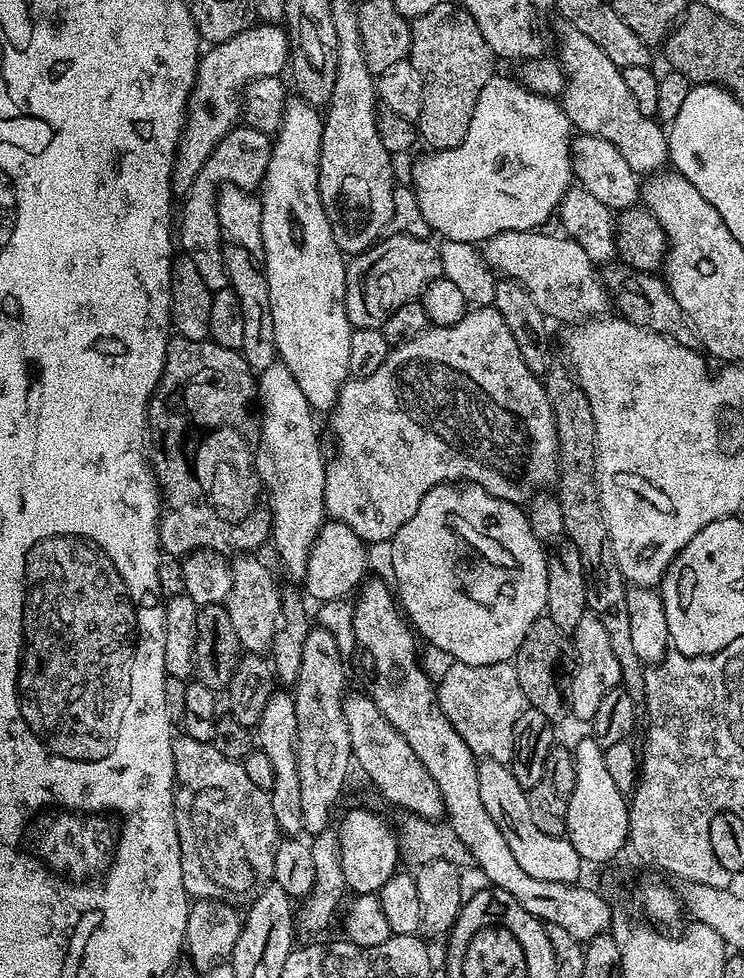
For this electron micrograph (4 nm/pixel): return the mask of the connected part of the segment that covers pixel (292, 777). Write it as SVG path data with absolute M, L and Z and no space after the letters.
M276 690L273 691L270 702L266 702L266 710L262 710L262 718L256 723L254 729L254 740L259 751L264 752L274 766L274 786L270 793L274 806L274 818L278 822L281 833L288 838L299 837L304 832L302 790L296 761L297 726L298 718L294 710L293 693L288 690Z

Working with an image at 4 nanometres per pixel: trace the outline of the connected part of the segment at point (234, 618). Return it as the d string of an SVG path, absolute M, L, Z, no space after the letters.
M240 554L231 563L233 586L225 601L225 608L230 614L230 622L237 631L240 647L248 654L264 654L269 651L276 633L277 622L281 612L281 585L278 586L273 572L258 558L256 554Z

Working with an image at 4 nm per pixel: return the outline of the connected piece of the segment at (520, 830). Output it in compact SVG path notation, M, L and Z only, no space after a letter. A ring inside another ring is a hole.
M480 760L478 767L478 782L482 790L482 806L490 813L490 818L498 822L498 830L510 842L510 851L518 861L518 866L530 874L530 878L543 878L546 882L562 882L563 884L575 884L581 878L580 867L582 861L578 850L568 843L567 839L559 836L547 836L538 830L534 818L530 814L530 802L525 788L514 778L511 767L508 764L499 764L493 760Z

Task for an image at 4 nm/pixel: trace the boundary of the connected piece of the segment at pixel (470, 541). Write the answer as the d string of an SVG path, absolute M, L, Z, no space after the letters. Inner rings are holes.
M439 484L431 488L422 498L422 502L418 502L418 510L414 510L414 518L410 518L410 522L406 522L402 530L398 530L398 534L390 543L394 554L394 592L405 617L421 637L424 635L438 651L452 656L448 658L453 661L461 664L503 664L511 661L522 646L522 638L526 638L526 630L534 626L539 616L545 615L548 569L545 545L535 537L531 523L528 521L527 511L521 505L506 502L482 490L476 484Z

